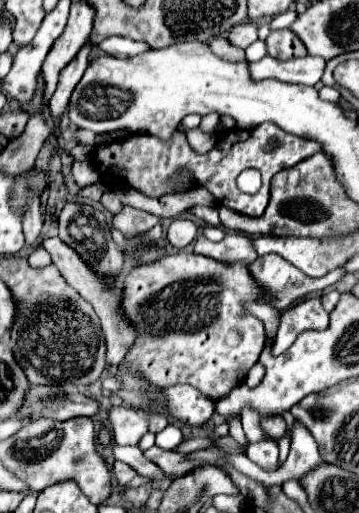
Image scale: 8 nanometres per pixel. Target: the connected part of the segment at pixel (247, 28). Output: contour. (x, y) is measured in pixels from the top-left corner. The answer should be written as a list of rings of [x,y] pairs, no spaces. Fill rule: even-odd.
[[[245,21],[241,25],[235,25],[235,29],[229,31],[229,37],[227,37],[233,45],[245,49],[249,43],[257,41],[257,23],[255,21]]]

